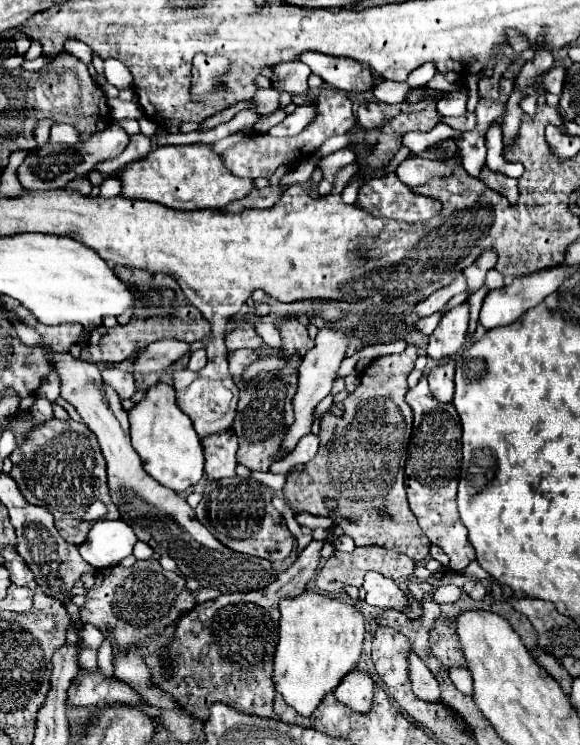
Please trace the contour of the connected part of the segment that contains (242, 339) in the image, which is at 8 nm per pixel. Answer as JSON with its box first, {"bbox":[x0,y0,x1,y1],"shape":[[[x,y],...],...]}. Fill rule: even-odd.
{"bbox":[227,323,261,351],"shape":[[[243,323],[243,327],[233,329],[231,333],[227,333],[227,349],[235,351],[235,349],[257,349],[261,347],[261,337],[255,333],[253,325]]]}

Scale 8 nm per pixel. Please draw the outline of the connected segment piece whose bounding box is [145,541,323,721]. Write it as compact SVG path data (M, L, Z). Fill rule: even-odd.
M311 541L303 549L303 553L297 557L297 561L289 567L289 571L285 571L271 585L267 585L259 591L221 595L219 599L205 601L205 603L199 603L197 607L193 607L179 621L175 637L173 637L171 645L167 647L167 651L163 653L169 659L171 677L167 679L163 675L163 667L165 667L165 663L161 663L161 661L165 661L163 657L145 657L145 663L151 669L153 683L159 689L163 689L165 693L169 693L187 713L191 713L193 717L197 717L201 721L209 719L211 703L227 703L229 707L235 707L237 711L243 711L247 715L273 717L275 689L273 689L273 681L271 681L271 669L273 669L273 655L275 655L275 647L277 647L277 639L279 639L277 637L277 627L279 627L277 605L279 605L279 599L289 597L289 595L299 595L307 589L307 583L315 577L317 565L321 561L321 549L323 549L323 541Z

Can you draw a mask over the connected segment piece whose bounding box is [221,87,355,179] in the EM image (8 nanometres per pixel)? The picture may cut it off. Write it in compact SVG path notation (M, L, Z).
M321 87L319 89L319 115L317 115L317 119L305 131L301 131L295 137L285 137L285 139L271 137L269 133L265 133L265 135L251 133L251 137L245 135L239 143L235 143L233 147L229 147L221 157L223 157L225 167L235 177L245 177L245 179L267 177L269 179L277 171L279 165L297 163L301 159L311 157L321 147L321 143L327 137L343 135L347 131L351 131L353 127L355 127L355 117L353 117L353 103L351 103L351 99L343 91L339 91L339 89Z

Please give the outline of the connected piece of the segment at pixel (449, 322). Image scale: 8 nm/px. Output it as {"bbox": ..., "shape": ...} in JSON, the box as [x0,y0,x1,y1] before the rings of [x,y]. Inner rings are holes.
{"bbox":[427,303,469,361],"shape":[[[461,303],[459,307],[445,313],[441,317],[441,323],[429,337],[427,355],[437,361],[457,355],[465,345],[467,321],[469,321],[469,305],[467,303]]]}

